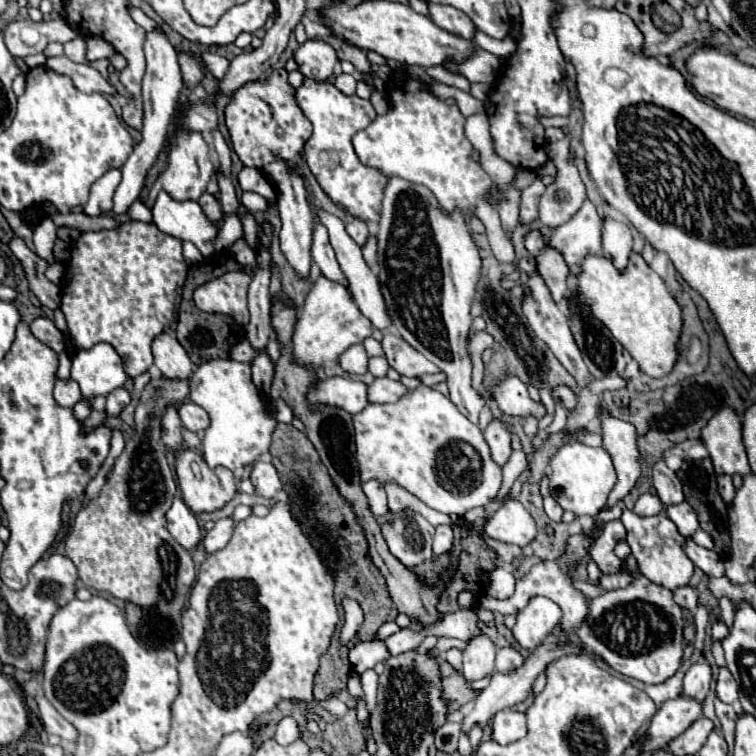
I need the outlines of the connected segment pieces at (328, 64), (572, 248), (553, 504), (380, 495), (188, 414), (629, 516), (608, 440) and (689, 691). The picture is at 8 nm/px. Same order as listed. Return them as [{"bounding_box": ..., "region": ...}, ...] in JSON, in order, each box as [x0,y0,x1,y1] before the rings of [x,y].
[{"bounding_box":[293,39,337,81],"region":[[[307,39],[295,49],[293,59],[297,63],[297,71],[303,77],[313,81],[327,81],[333,75],[337,53],[329,43],[321,39]]]},{"bounding_box":[549,201,601,267],"region":[[[583,201],[581,209],[563,225],[555,227],[549,247],[559,251],[569,267],[583,263],[587,255],[601,253],[601,219],[591,201]]]},{"bounding_box":[545,497,563,521],"region":[[[547,497],[547,499],[545,499],[545,513],[547,513],[549,519],[553,519],[553,521],[561,521],[563,509],[561,509],[561,505],[559,505],[553,497]]]},{"bounding_box":[362,479,388,517],"region":[[[371,479],[362,486],[362,489],[373,515],[375,517],[384,515],[388,511],[388,501],[383,484]]]},{"bounding_box":[179,401,209,433],"region":[[[187,401],[179,407],[179,417],[183,421],[183,427],[193,431],[193,433],[203,433],[209,427],[209,415],[205,409],[201,409],[199,405]]]},{"bounding_box":[621,509,695,591],"region":[[[623,509],[621,521],[627,529],[627,543],[631,547],[631,553],[637,561],[637,569],[641,575],[645,575],[649,581],[655,581],[657,585],[663,585],[671,591],[689,583],[695,565],[683,549],[683,543],[685,543],[683,537],[679,537],[679,533],[675,533],[675,523],[667,515],[639,517],[633,511]]]},{"bounding_box":[597,407,641,509],"region":[[[605,407],[597,409],[597,419],[603,433],[603,449],[611,455],[615,471],[617,471],[617,483],[613,491],[609,493],[609,499],[605,505],[605,509],[611,509],[619,501],[623,501],[625,495],[631,493],[631,489],[635,487],[641,475],[637,429],[635,425],[613,417]]]},{"bounding_box":[683,663,711,701],"region":[[[695,663],[683,679],[683,697],[691,697],[695,701],[705,701],[711,685],[711,667],[709,663]]]}]

